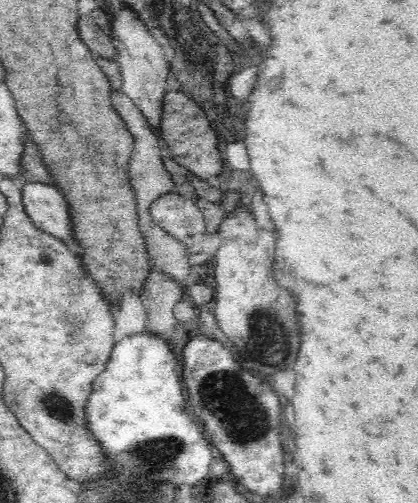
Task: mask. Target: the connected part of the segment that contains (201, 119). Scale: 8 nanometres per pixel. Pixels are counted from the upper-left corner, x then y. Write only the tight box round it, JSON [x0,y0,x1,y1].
[160,90,223,180]

